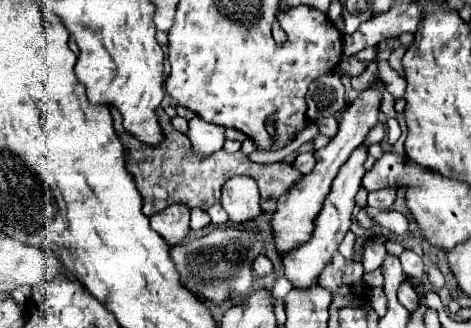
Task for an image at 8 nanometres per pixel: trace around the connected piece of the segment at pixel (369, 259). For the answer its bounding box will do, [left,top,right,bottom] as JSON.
[362,234,387,273]

